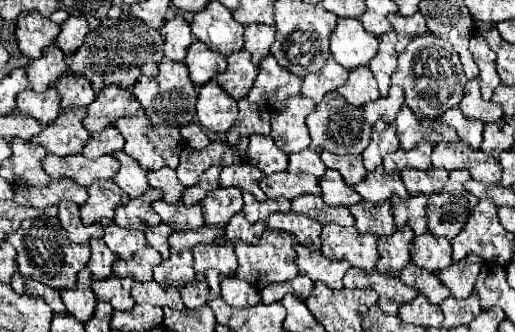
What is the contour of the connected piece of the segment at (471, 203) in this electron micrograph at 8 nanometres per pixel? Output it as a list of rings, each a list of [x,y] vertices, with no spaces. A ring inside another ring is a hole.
[[[456,171],[456,173],[450,173],[450,179],[444,187],[444,191],[440,195],[432,195],[428,197],[428,207],[426,207],[426,217],[428,217],[428,231],[434,235],[434,237],[444,237],[448,241],[452,241],[460,231],[462,227],[466,225],[468,221],[468,215],[472,213],[472,209],[476,207],[476,197],[472,197],[466,189],[464,189],[464,183],[470,179],[470,173],[468,171]]]

